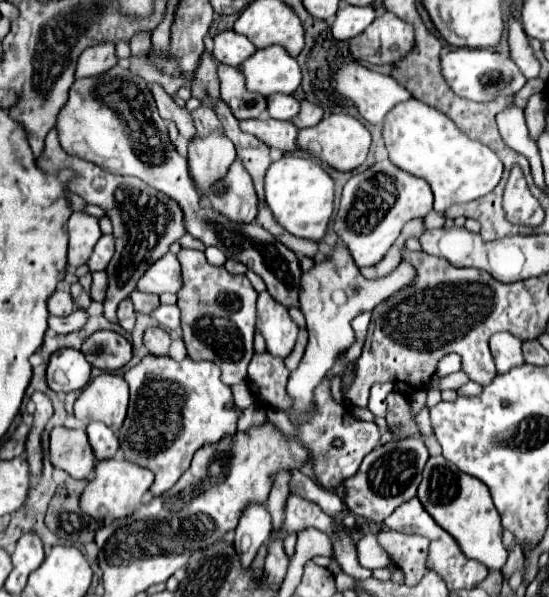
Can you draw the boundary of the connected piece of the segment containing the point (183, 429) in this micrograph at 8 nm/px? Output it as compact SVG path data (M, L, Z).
M151 354L125 374L131 388L131 402L119 430L119 444L127 460L155 474L153 496L167 492L183 476L195 450L237 432L241 410L233 402L231 388L219 376L219 366L213 362L195 362L191 358L177 362L169 356Z

